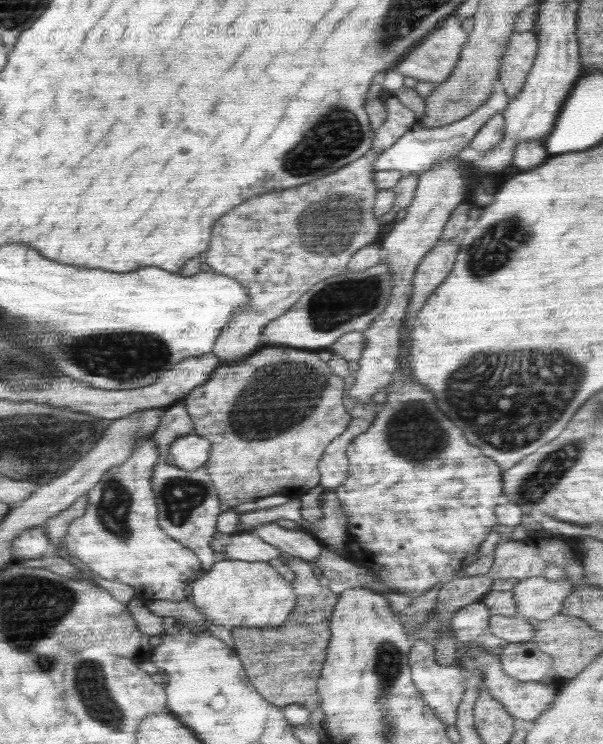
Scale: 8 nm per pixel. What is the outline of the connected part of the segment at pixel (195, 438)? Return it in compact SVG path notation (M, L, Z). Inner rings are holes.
M190 432L170 442L168 455L174 458L174 464L178 468L193 471L200 467L205 468L210 456L210 446L211 442L202 435Z

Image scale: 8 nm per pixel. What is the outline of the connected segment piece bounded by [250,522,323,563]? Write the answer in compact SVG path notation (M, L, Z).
M272 522L272 524L256 526L250 532L254 532L264 542L280 548L283 553L304 559L309 563L310 560L314 562L323 551L322 542L312 532L302 528L286 529Z

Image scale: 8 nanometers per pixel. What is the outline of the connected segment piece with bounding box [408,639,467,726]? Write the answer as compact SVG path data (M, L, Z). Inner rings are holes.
M415 639L408 656L408 665L411 668L411 677L414 686L421 692L424 702L435 710L437 718L446 726L455 726L457 720L457 708L462 702L462 696L467 690L467 685L462 684L464 680L464 668L457 662L442 666L437 662L433 644Z

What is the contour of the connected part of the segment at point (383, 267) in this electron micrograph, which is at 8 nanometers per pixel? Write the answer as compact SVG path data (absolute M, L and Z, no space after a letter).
M382 259L380 262L374 264L373 267L362 271L352 272L346 268L343 273L314 284L310 290L307 290L298 299L297 304L292 305L292 308L288 308L282 316L274 318L272 322L266 324L266 328L264 328L261 335L262 345L280 345L317 351L325 350L330 344L334 344L340 336L344 336L348 332L364 332L386 310L386 306L390 302L390 296L392 296L392 278L390 278L388 261Z

